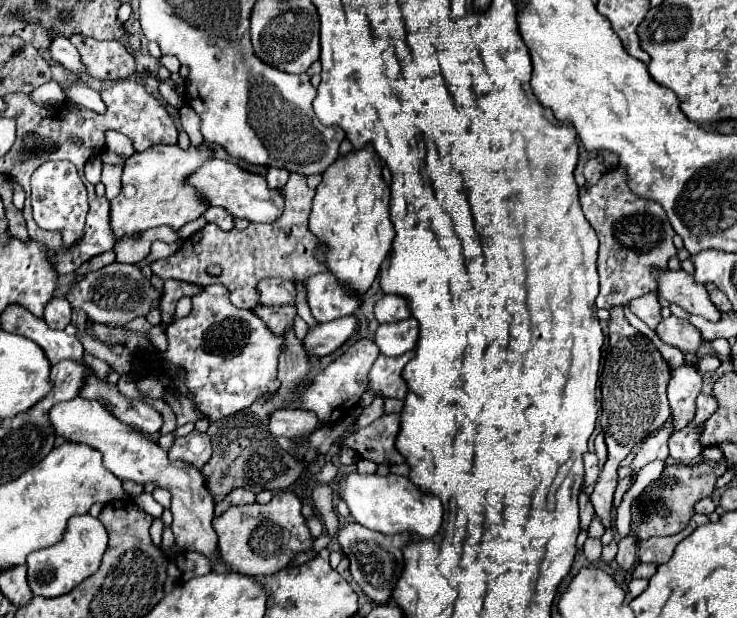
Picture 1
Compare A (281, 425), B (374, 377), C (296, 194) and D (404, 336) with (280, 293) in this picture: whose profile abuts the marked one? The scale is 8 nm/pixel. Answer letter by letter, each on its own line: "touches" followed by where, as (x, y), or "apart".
A: apart
B: apart
C: touches (270, 278)
D: apart

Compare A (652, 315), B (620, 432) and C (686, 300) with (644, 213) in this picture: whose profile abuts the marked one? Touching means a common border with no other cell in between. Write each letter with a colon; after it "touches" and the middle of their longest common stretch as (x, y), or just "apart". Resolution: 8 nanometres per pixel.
A: touches (639, 296)
B: touches (615, 306)
C: touches (657, 278)

